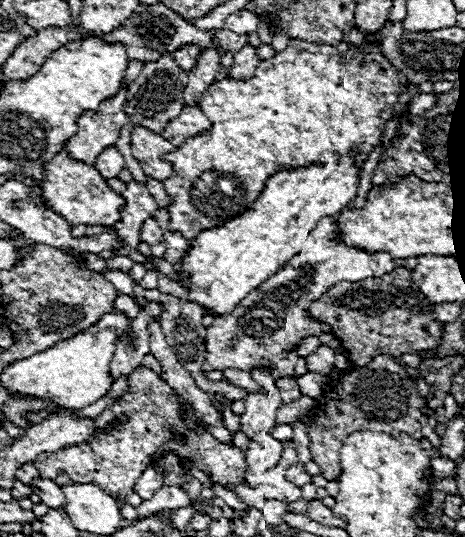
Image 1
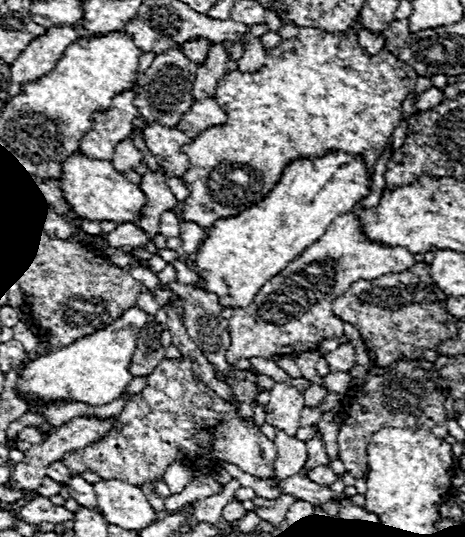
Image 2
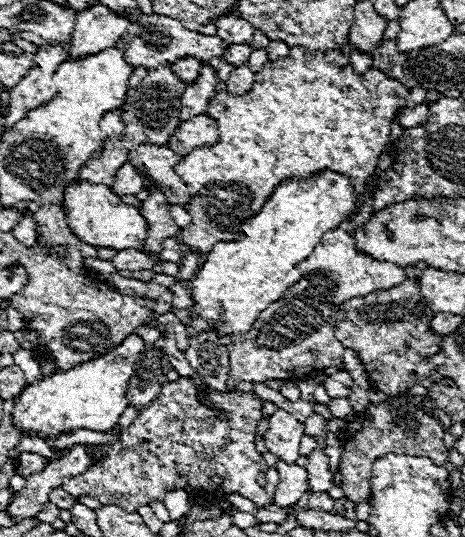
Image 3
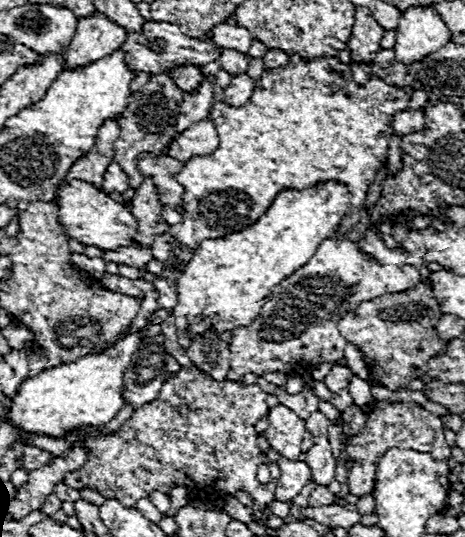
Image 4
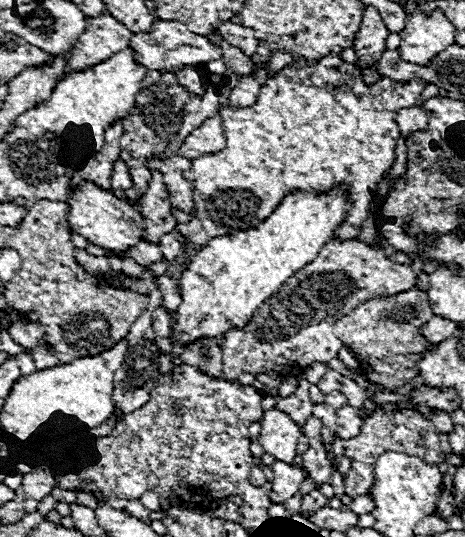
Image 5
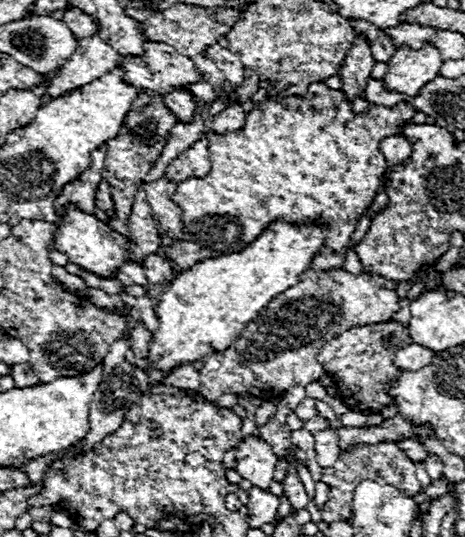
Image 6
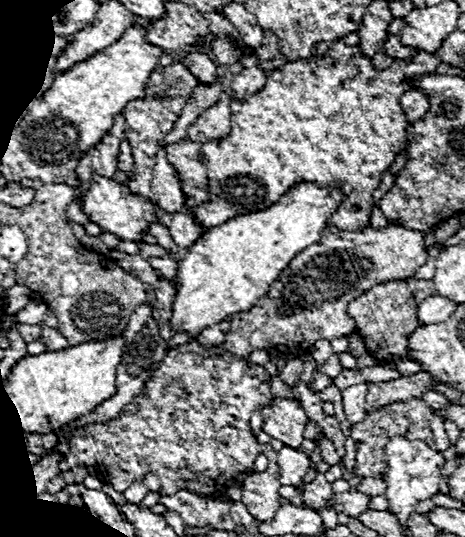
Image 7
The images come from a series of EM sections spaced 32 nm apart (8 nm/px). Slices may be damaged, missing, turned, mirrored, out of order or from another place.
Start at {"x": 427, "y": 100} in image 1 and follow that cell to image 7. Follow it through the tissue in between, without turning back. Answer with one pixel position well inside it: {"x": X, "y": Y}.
{"x": 416, "y": 104}

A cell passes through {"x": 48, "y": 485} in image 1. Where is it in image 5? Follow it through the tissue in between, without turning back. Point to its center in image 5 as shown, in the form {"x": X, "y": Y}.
{"x": 85, "y": 518}

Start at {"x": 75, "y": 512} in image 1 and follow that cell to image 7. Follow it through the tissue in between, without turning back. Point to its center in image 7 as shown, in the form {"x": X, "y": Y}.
{"x": 152, "y": 527}

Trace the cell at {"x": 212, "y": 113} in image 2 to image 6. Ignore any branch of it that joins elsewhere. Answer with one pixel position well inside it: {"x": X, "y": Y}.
{"x": 196, "y": 163}

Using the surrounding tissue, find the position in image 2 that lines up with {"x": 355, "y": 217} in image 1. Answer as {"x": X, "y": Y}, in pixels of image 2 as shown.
{"x": 371, "y": 215}

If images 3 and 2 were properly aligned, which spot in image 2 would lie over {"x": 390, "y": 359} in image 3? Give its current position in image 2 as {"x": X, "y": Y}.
{"x": 391, "y": 334}

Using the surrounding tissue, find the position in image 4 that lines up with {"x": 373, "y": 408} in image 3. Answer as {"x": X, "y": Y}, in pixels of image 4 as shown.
{"x": 374, "y": 402}

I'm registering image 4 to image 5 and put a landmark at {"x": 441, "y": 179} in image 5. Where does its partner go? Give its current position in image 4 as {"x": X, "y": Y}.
{"x": 435, "y": 181}

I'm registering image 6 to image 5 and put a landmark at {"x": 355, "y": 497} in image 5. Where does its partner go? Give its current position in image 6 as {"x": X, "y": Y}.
{"x": 330, "y": 523}

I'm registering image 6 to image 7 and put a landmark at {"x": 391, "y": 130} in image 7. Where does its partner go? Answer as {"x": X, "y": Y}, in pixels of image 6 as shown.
{"x": 369, "y": 175}

